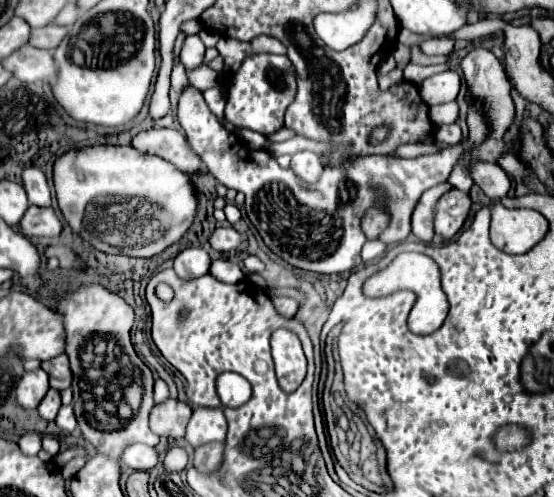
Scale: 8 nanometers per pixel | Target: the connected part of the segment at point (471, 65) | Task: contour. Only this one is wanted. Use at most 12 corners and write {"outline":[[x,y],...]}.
{"outline":[[472,48],[462,60],[468,94],[482,100],[502,138],[514,120],[504,64]]}

